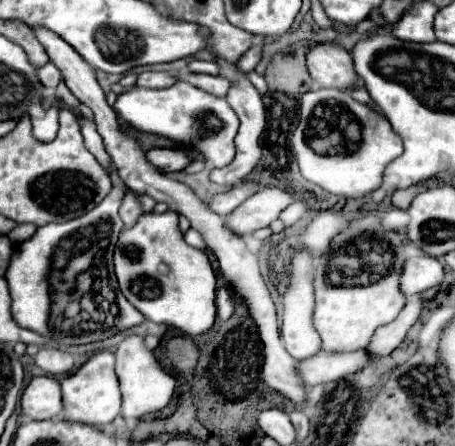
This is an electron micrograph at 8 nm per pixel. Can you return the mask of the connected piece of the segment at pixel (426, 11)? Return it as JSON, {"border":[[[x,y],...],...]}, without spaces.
{"border":[[[418,1],[414,3],[404,15],[402,21],[394,23],[394,37],[400,41],[412,41],[412,43],[430,43],[436,41],[436,35],[432,31],[434,15],[438,13],[438,7],[430,1]]]}

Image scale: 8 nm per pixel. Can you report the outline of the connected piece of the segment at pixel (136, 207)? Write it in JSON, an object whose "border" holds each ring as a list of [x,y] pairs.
{"border":[[[132,193],[126,195],[120,205],[120,219],[124,223],[124,229],[130,229],[132,225],[136,225],[140,215],[142,215],[142,209],[140,209],[140,203],[136,201],[136,197]]]}

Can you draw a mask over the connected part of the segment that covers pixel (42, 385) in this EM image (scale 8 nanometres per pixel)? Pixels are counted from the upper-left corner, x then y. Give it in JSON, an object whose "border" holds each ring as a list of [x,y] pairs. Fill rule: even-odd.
{"border":[[[34,377],[20,399],[22,415],[32,421],[46,421],[58,417],[62,411],[60,383],[52,377]]]}

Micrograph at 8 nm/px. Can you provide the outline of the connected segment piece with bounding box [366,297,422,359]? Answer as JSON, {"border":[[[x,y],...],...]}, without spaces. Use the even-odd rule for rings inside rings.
{"border":[[[414,297],[404,305],[404,309],[398,313],[398,317],[394,321],[378,327],[366,347],[368,357],[378,359],[378,357],[390,355],[402,343],[406,331],[416,323],[420,311],[422,311],[422,299]]]}

